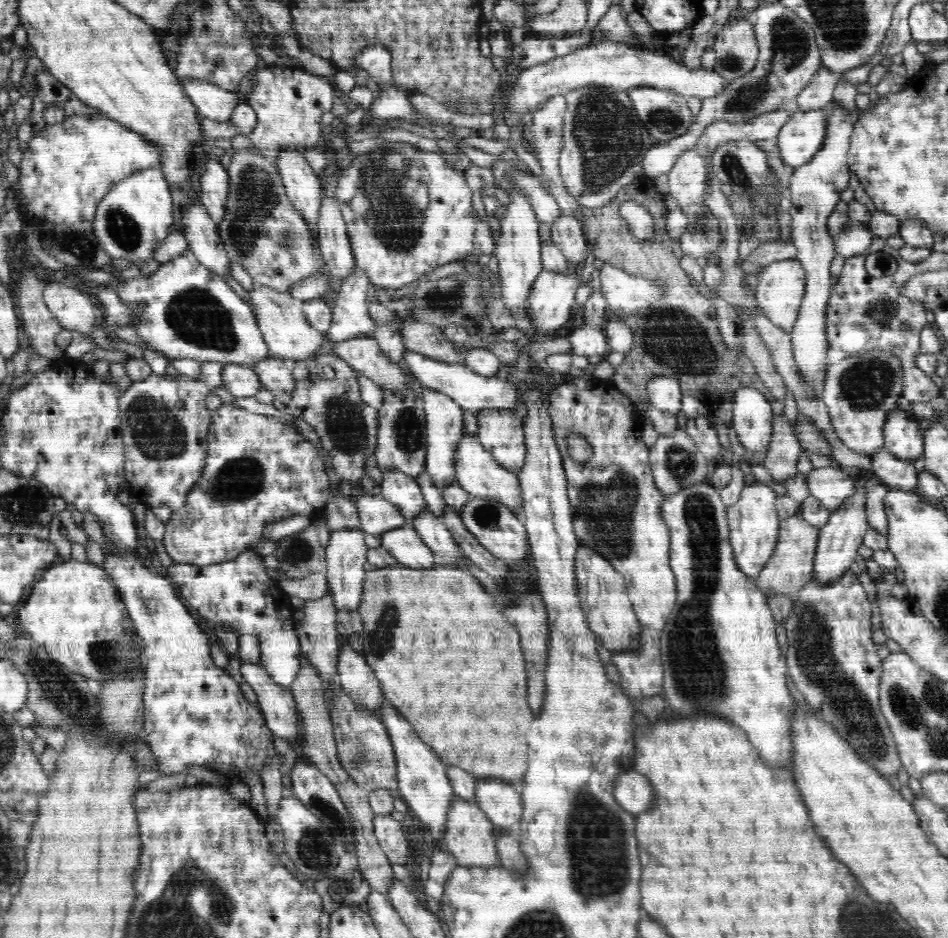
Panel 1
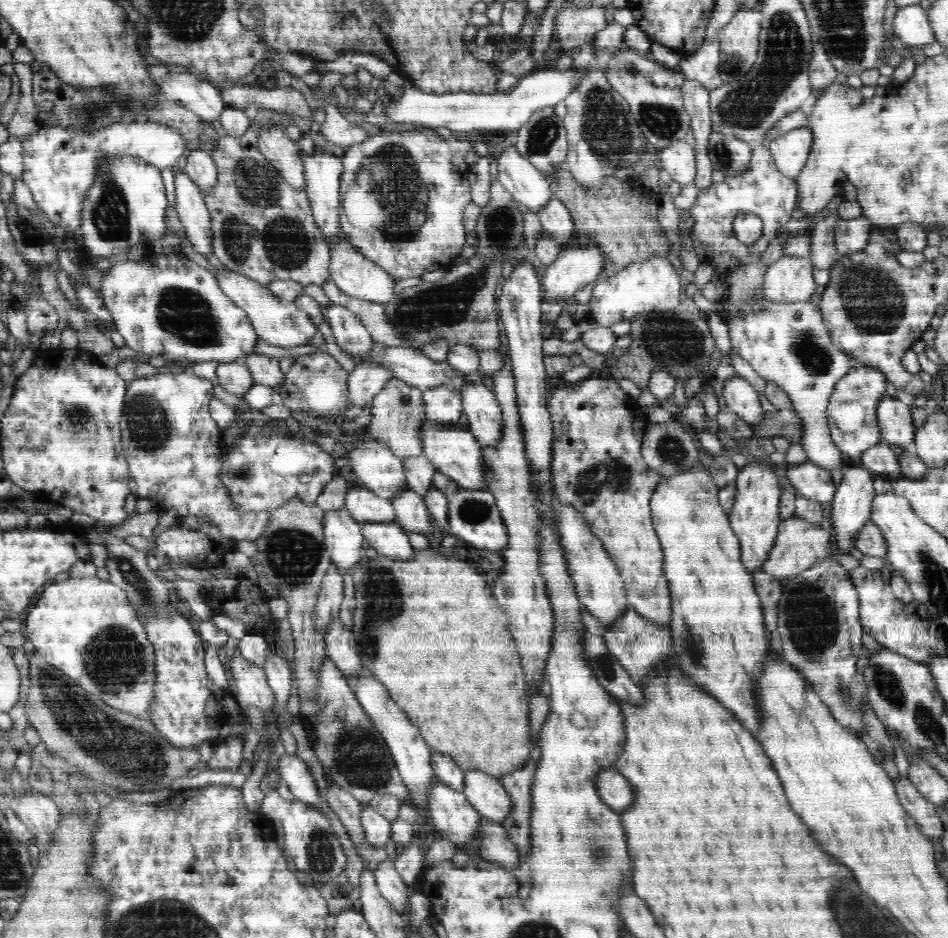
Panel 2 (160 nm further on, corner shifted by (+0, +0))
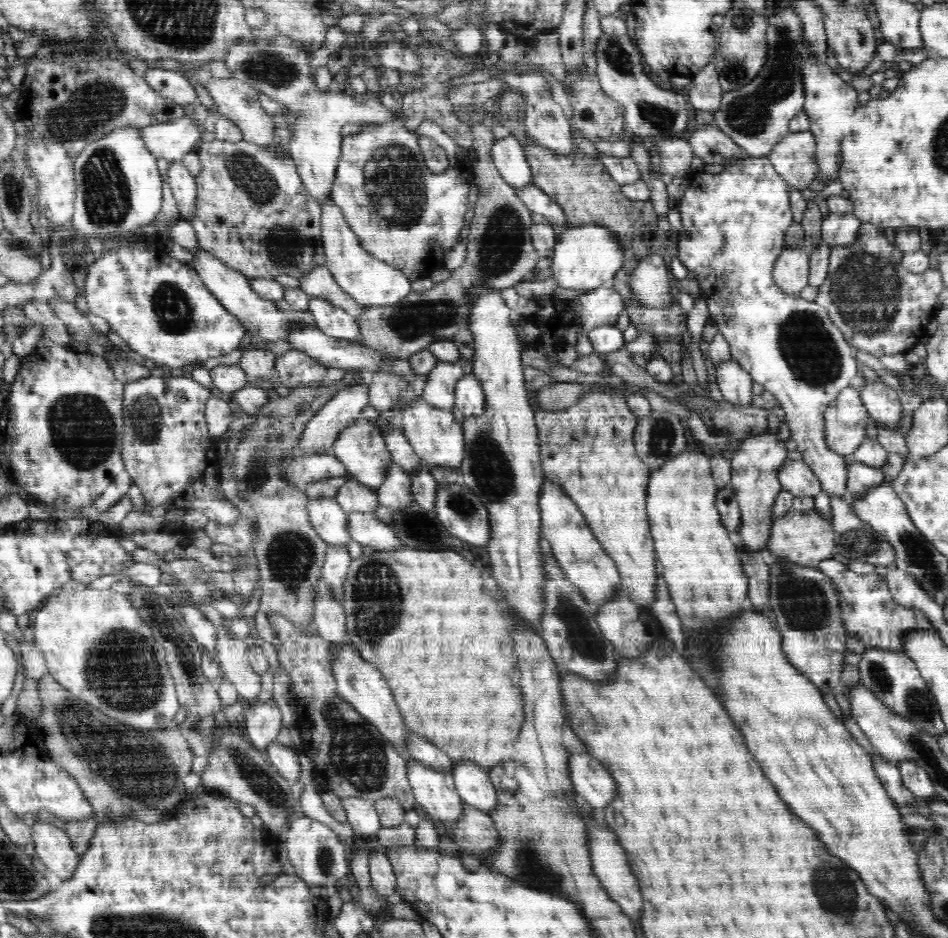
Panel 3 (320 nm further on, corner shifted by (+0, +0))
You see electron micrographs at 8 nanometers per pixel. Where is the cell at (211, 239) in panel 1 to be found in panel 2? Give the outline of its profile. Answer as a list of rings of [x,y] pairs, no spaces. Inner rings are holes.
[[[184,171],[175,173],[175,209],[188,241],[203,256],[212,252],[210,215],[200,187]]]

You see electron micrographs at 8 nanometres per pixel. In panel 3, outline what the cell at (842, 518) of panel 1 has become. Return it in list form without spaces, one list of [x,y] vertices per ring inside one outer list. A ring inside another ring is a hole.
[[[855,462],[847,466],[847,482],[845,496],[842,498],[849,504],[858,502],[858,498],[864,498],[864,494],[868,494],[868,490],[876,488],[885,481],[884,470],[881,468],[873,468],[866,464]]]

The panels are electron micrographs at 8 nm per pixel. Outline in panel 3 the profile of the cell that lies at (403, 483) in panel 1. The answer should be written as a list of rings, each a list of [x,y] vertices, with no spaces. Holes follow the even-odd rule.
[[[358,418],[349,424],[350,426],[344,428],[336,438],[332,453],[346,466],[350,479],[366,485],[370,490],[377,490],[388,474],[390,464],[394,462],[392,455],[386,449],[384,435],[380,428],[369,420]]]

